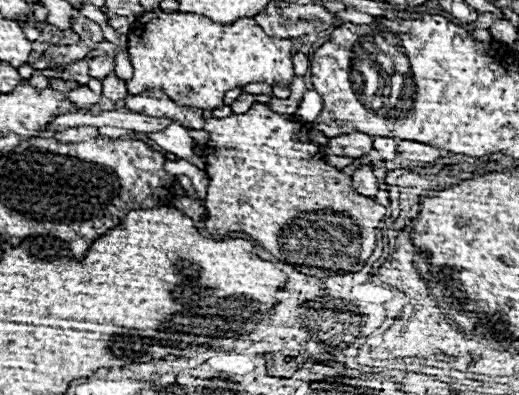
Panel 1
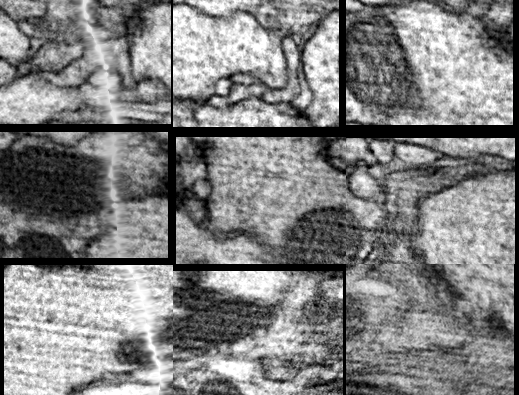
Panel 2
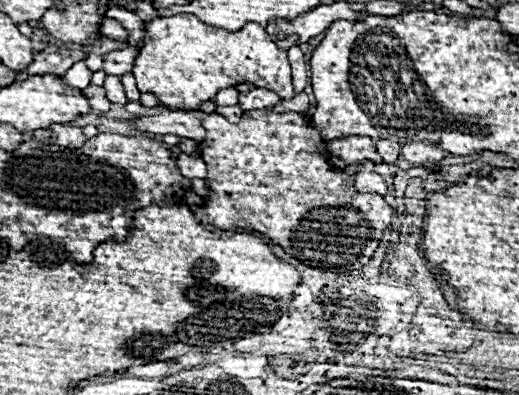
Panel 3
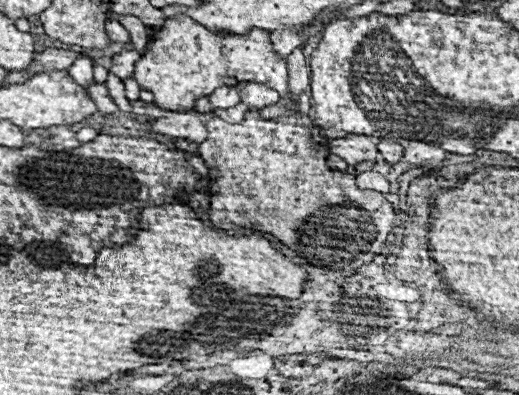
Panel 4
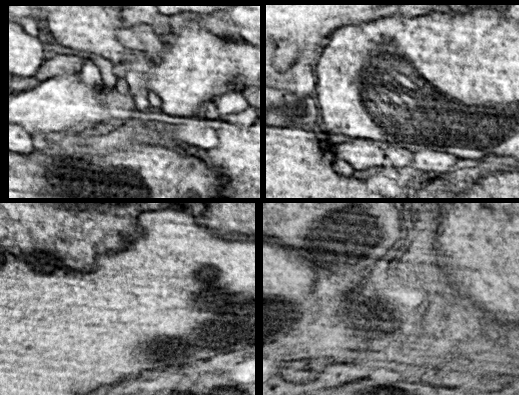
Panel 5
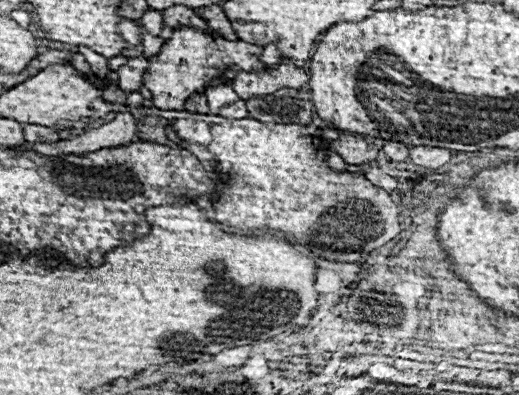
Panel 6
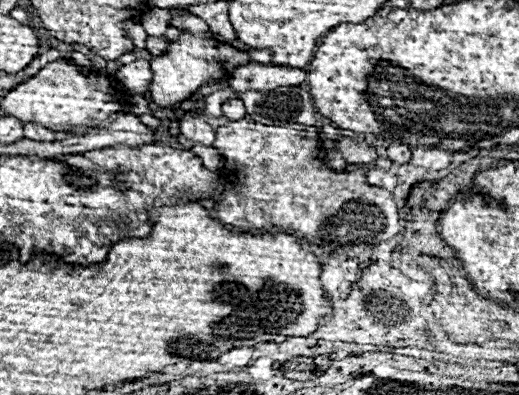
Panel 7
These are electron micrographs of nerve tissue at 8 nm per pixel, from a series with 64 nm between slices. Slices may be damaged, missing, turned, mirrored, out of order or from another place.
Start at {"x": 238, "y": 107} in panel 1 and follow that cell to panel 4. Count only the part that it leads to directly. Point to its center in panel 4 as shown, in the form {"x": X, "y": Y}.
{"x": 255, "y": 95}

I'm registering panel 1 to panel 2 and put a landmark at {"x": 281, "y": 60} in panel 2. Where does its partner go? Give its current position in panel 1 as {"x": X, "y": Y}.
{"x": 289, "y": 69}

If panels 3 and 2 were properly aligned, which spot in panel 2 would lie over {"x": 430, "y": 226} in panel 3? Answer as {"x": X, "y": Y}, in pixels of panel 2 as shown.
{"x": 425, "y": 228}

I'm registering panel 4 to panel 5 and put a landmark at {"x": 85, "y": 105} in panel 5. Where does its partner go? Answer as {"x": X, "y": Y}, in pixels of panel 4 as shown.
{"x": 76, "y": 99}

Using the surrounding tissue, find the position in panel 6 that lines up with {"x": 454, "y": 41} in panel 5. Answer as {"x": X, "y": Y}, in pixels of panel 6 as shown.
{"x": 448, "y": 36}

